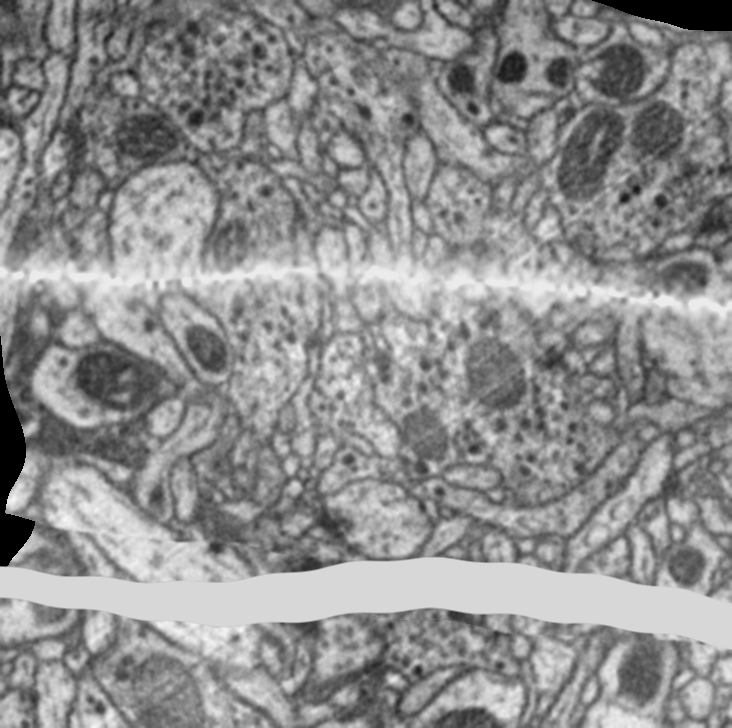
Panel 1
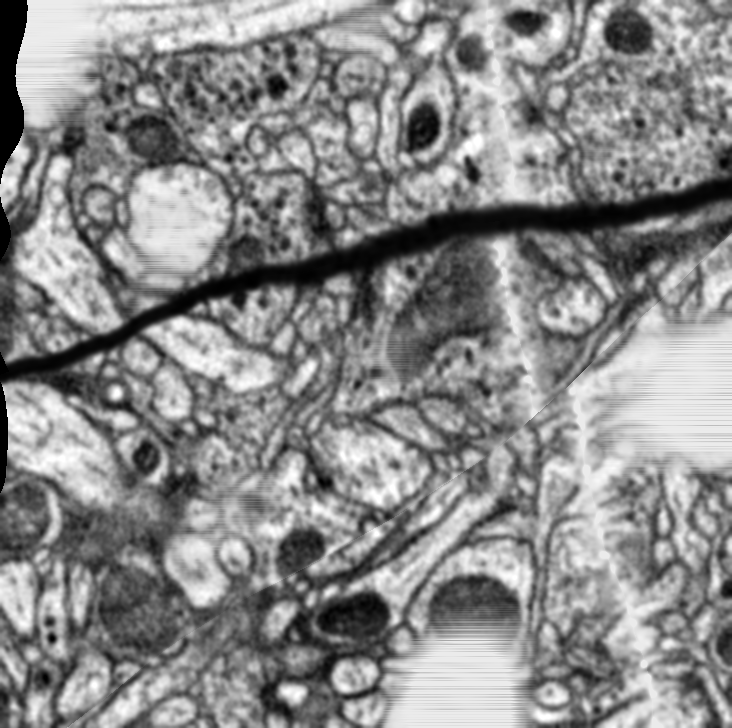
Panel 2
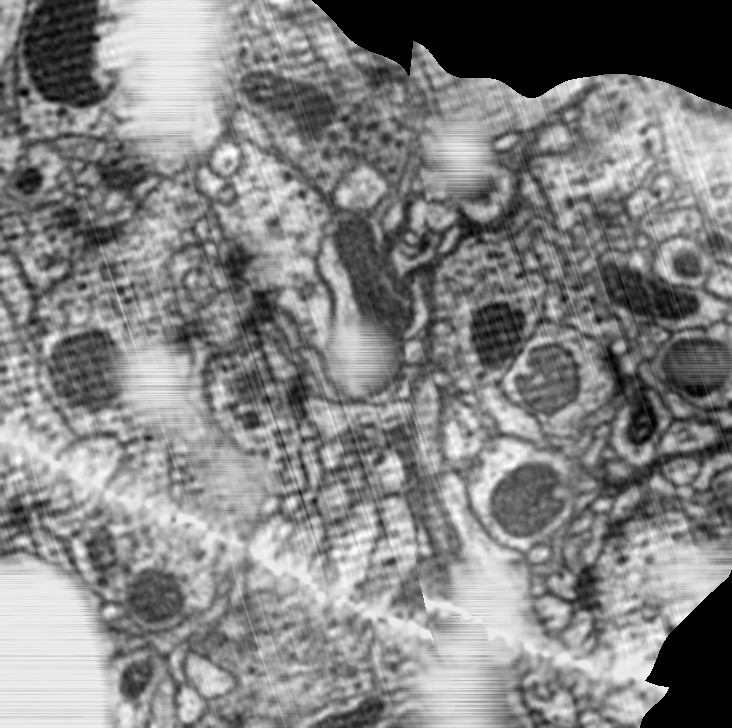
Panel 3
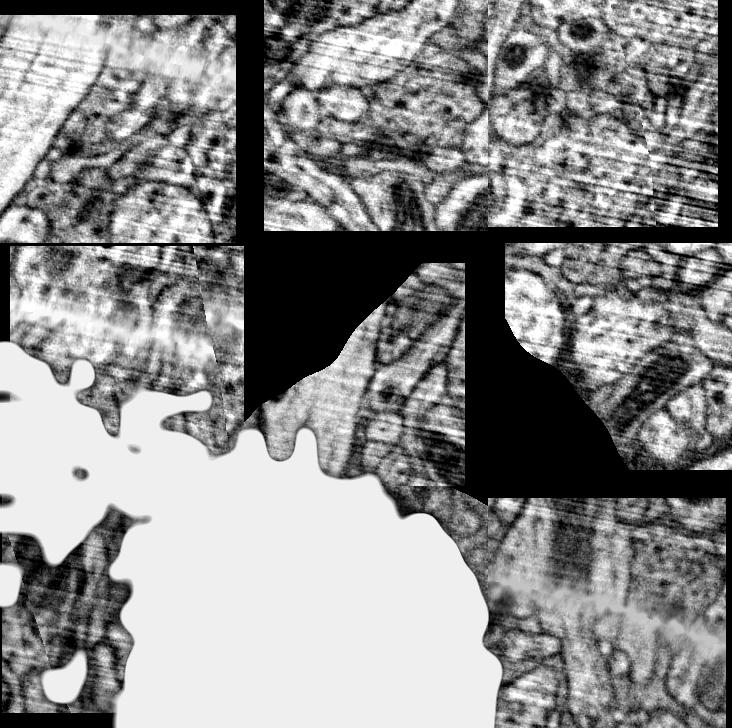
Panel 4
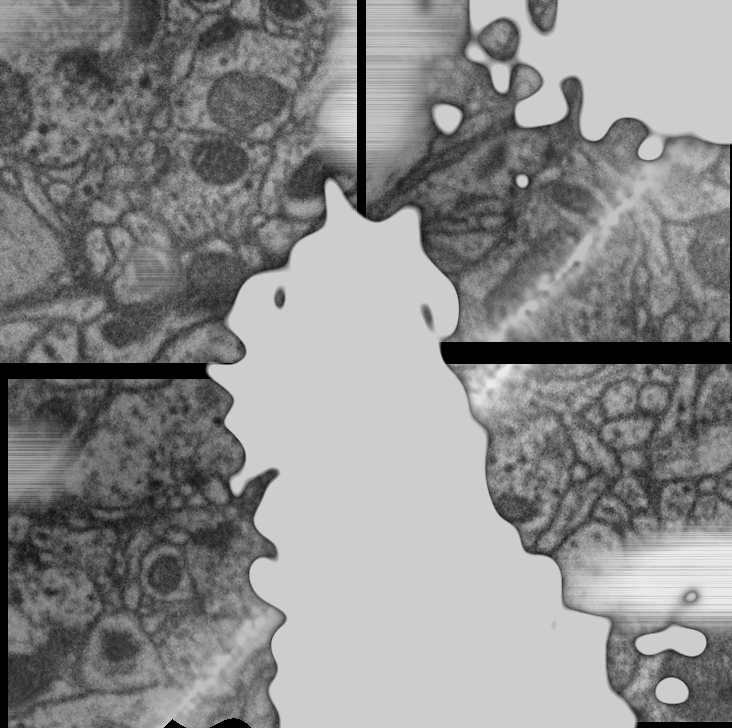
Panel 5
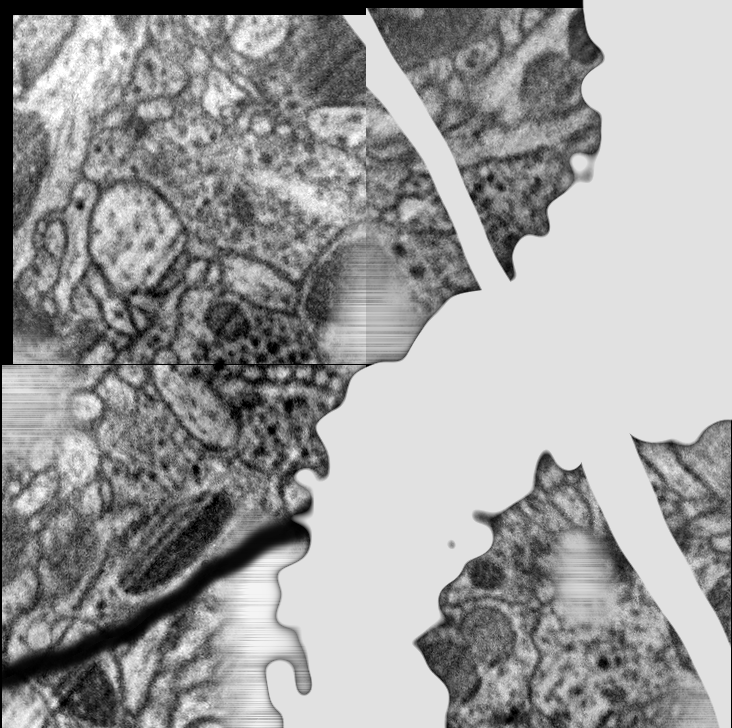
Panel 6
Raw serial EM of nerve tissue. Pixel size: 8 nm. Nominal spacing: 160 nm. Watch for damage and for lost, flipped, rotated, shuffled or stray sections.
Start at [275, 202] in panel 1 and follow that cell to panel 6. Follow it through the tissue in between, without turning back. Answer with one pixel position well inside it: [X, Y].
[223, 341]

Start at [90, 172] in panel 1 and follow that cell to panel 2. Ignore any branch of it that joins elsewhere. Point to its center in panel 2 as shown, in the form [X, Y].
[97, 203]

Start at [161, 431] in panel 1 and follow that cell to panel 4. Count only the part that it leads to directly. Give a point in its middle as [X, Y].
[303, 112]

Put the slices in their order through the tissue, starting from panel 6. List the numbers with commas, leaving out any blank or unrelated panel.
6, 5, 3, 4, 2, 1

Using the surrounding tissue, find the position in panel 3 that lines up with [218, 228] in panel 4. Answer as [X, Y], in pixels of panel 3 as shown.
[91, 585]

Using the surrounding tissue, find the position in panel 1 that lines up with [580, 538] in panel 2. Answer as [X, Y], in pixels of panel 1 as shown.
[571, 677]

